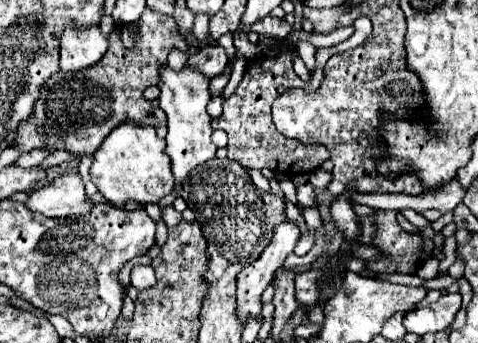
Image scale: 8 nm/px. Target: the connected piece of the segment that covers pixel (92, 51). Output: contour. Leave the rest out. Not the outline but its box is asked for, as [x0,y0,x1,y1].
[60,27,108,71]

